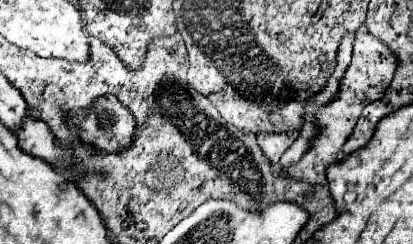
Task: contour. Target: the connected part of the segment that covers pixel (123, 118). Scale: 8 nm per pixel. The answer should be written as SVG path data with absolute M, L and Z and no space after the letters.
M100 97L72 121L80 127L84 141L104 151L120 151L134 139L134 117L116 97Z

